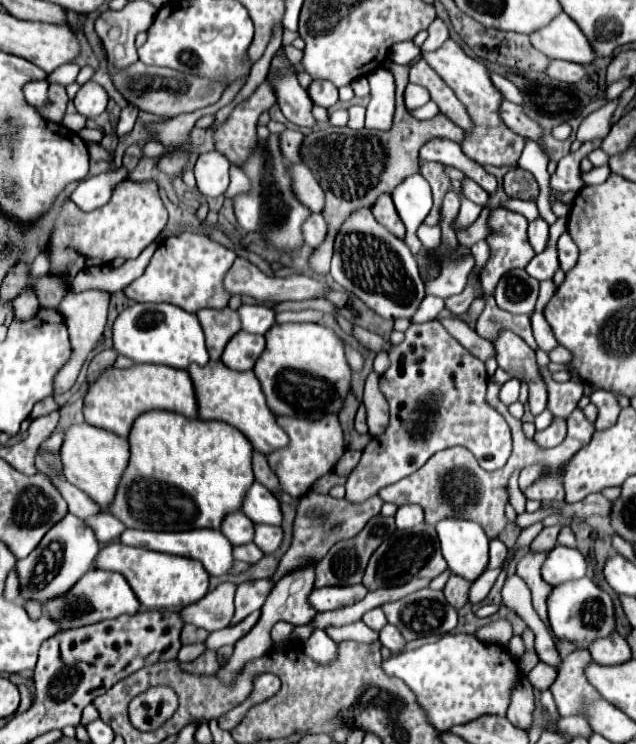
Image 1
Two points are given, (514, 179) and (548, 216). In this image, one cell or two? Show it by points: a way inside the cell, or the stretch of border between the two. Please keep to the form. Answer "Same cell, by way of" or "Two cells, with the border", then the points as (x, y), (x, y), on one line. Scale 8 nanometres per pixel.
Two cells, with the border (515, 166), (534, 175), (534, 179), (536, 179), (539, 185), (539, 196), (536, 202)

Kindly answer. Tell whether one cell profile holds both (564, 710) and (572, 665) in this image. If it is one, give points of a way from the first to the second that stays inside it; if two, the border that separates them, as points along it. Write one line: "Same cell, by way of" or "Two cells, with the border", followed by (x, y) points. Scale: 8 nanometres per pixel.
Same cell, by way of (574, 676)

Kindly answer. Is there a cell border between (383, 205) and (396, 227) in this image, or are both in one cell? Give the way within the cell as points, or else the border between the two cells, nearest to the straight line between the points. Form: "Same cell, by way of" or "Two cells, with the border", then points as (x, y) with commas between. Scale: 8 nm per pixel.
Same cell, by way of (393, 228)

